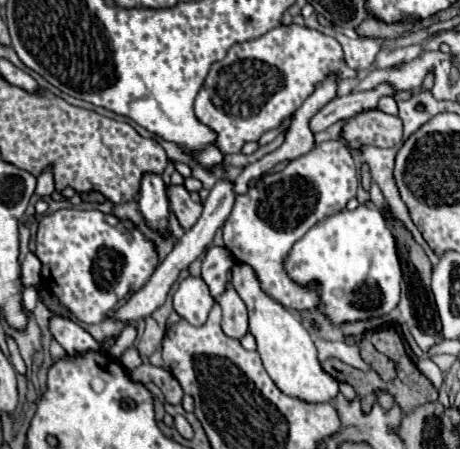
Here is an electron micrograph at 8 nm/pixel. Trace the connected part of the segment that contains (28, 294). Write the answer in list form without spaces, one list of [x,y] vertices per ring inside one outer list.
[[[32,286],[25,288],[22,294],[22,301],[24,303],[24,308],[27,311],[33,312],[39,298],[38,298],[38,288],[39,286]]]

